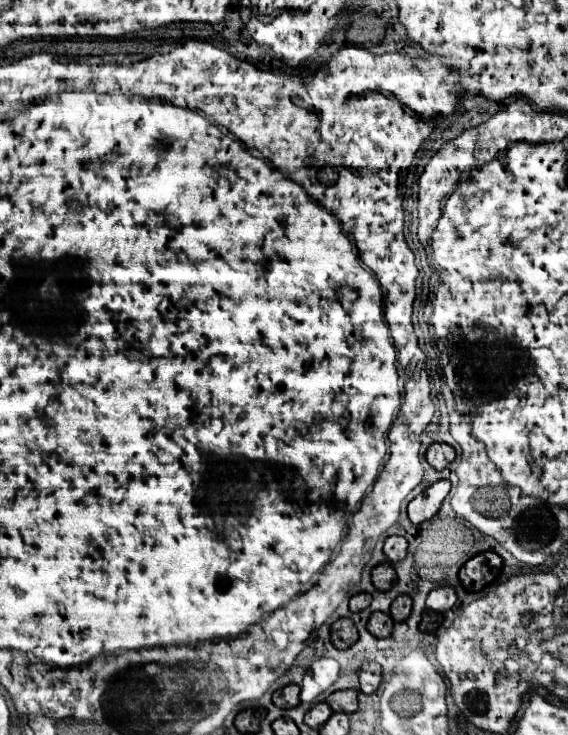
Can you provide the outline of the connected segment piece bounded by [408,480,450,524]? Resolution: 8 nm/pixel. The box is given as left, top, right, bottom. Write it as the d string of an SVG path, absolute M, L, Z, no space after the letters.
M440 480L432 484L428 490L424 490L420 496L416 496L408 504L408 516L412 524L422 524L424 520L430 520L440 510L440 504L448 496L448 492L450 492L450 482Z

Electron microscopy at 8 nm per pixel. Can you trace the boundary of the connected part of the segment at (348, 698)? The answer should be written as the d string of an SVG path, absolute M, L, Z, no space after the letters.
M340 690L340 692L330 694L326 698L326 702L334 712L352 714L358 710L358 692L356 690Z

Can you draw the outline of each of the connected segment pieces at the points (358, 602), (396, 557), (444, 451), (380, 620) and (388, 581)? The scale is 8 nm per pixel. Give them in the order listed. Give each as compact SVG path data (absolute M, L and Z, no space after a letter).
M366 592L356 594L356 596L352 596L352 600L350 600L350 610L352 610L352 612L362 612L364 608L370 606L370 602L372 602L372 596L370 596L370 594L366 594Z
M390 536L386 538L384 544L384 554L390 562L400 562L406 558L406 550L408 550L408 542L402 536Z
M432 444L426 452L426 460L432 468L444 470L454 460L454 448L448 444Z
M374 612L368 620L368 632L376 638L388 638L392 634L392 626L394 620L390 618L390 614L384 612Z
M382 562L372 570L372 584L376 586L376 590L386 592L392 588L394 582L396 582L396 572L390 562Z

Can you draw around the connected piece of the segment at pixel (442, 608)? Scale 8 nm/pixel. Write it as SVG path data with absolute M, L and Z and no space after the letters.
M436 588L428 594L428 600L426 600L428 608L434 610L434 612L448 612L454 604L456 604L456 592L452 588Z

